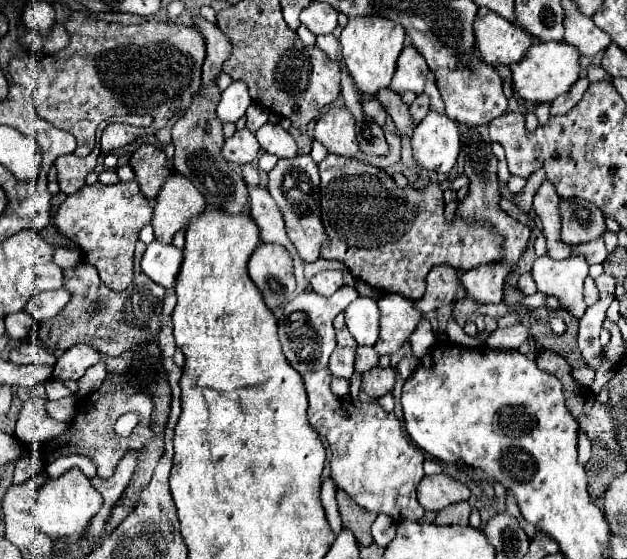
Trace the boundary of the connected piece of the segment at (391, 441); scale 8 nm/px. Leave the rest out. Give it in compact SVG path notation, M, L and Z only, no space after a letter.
M326 369L304 375L310 403L308 419L312 427L330 443L330 477L366 511L376 515L384 513L396 521L418 521L424 515L424 507L416 499L416 487L424 477L424 453L406 437L398 417L382 411L376 401L360 403L360 407L352 405L348 411L340 413L340 399L330 393L330 379L332 375Z

